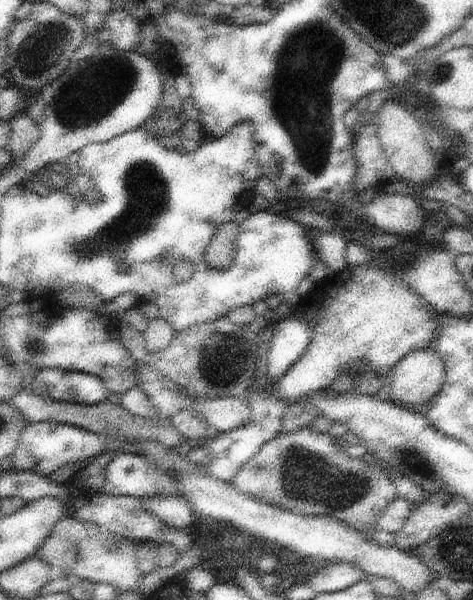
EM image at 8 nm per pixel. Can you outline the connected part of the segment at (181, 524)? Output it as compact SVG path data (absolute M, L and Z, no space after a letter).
M152 495L152 497L142 497L141 503L149 513L175 529L186 529L192 523L192 517L196 515L183 496Z

